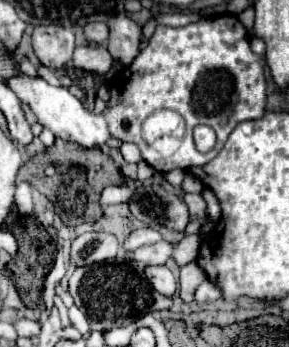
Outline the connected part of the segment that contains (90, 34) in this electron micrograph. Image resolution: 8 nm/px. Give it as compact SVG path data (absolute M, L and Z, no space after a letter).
M92 22L84 26L84 36L88 42L96 42L96 44L104 44L108 38L108 26L104 22Z

